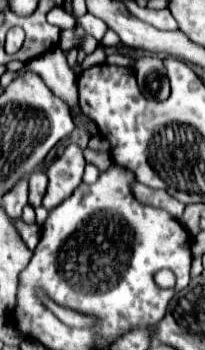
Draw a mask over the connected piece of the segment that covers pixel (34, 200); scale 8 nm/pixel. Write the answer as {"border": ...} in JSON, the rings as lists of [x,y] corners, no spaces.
{"border":[[[34,172],[28,182],[30,182],[30,198],[28,198],[28,202],[36,208],[36,206],[42,204],[42,198],[44,198],[44,194],[46,194],[48,178],[46,178],[44,172]]]}

